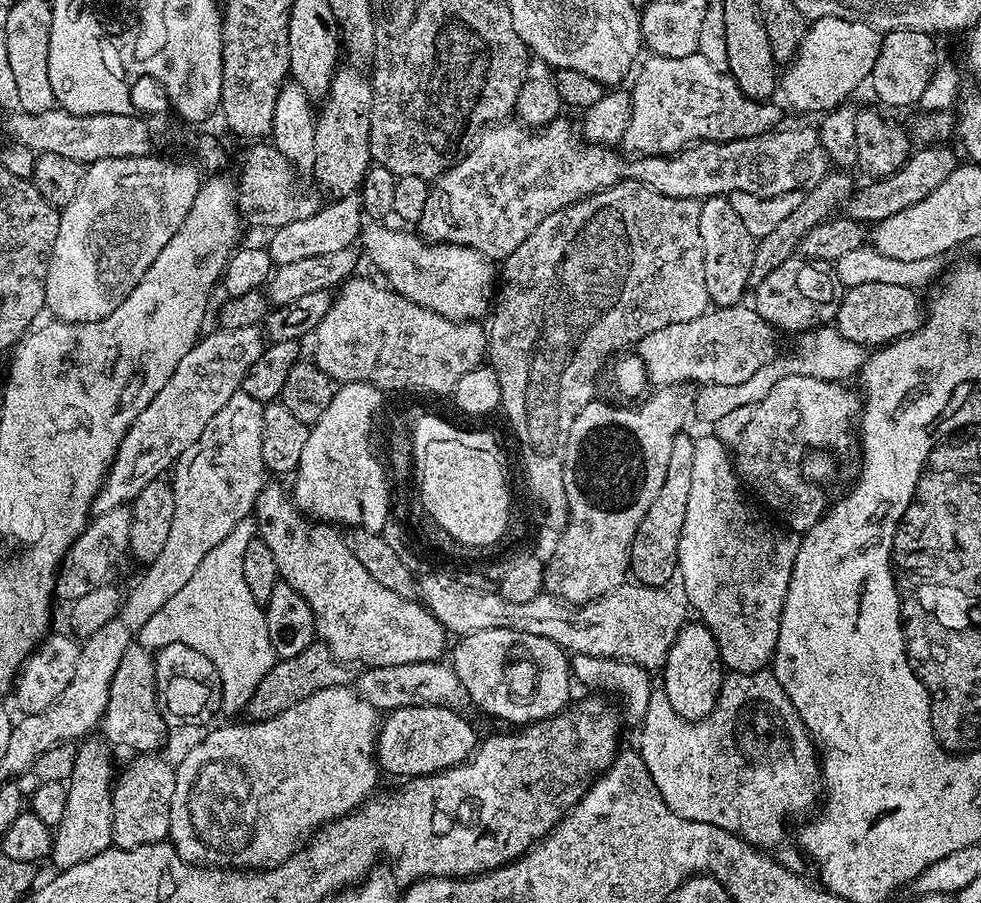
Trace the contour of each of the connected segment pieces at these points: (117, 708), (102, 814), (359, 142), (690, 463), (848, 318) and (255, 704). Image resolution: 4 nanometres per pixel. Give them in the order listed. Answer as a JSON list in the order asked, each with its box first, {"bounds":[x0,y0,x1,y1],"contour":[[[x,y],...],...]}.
[{"bounds":[102,642,170,754],"contour":[[[133,642],[118,663],[118,670],[110,682],[109,698],[103,708],[102,736],[109,745],[125,744],[133,748],[136,754],[156,754],[161,751],[170,726],[164,721],[160,703],[156,701],[156,661],[153,653],[139,642]]]},{"bounds":[53,739,113,856],"contour":[[[103,739],[86,740],[76,749],[74,770],[66,781],[68,789],[66,810],[63,811],[62,820],[58,827],[53,831],[53,853],[58,856],[59,854],[74,854],[73,856],[92,855],[101,853],[102,850],[113,845],[113,749]]]},{"bounds":[311,67,373,194],"contour":[[[337,67],[328,95],[319,108],[314,130],[314,166],[311,175],[316,176],[317,182],[326,191],[336,192],[332,194],[355,193],[373,163],[368,149],[372,117],[371,79],[356,68]]]},{"bounds":[630,430,696,588],"contour":[[[681,430],[670,445],[670,462],[666,465],[666,482],[662,482],[662,490],[658,490],[658,498],[650,502],[650,510],[646,510],[646,518],[638,526],[634,534],[634,542],[630,546],[630,572],[641,584],[649,584],[652,588],[667,585],[671,576],[678,572],[678,542],[682,538],[682,522],[686,522],[686,501],[690,498],[690,474],[694,467],[694,446],[696,440]]]},{"bounds":[834,282,926,346],"contour":[[[867,282],[853,288],[847,289],[840,297],[840,305],[836,311],[834,325],[838,334],[842,338],[850,339],[857,346],[864,344],[872,344],[871,346],[883,346],[891,344],[893,340],[909,336],[911,332],[917,332],[920,325],[924,323],[926,315],[925,305],[920,304],[920,300],[916,297],[915,287],[894,286],[893,283]]]},{"bounds":[246,642,353,722],"contour":[[[314,642],[306,650],[302,650],[302,654],[294,654],[294,658],[277,659],[266,674],[266,678],[262,678],[262,682],[258,682],[256,692],[246,707],[247,719],[252,722],[269,720],[282,714],[282,710],[310,698],[310,694],[318,694],[318,690],[351,685],[353,683],[351,681],[352,672],[348,668],[351,667],[345,661],[334,658],[332,651],[325,644],[319,642]]]}]

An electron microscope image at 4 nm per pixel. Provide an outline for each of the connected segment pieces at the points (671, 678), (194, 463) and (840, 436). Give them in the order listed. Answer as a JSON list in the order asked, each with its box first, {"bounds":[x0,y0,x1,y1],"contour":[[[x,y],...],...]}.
[{"bounds":[662,623,726,721],"contour":[[[685,623],[680,629],[676,641],[670,646],[662,669],[662,687],[666,698],[670,698],[670,706],[682,719],[690,721],[706,718],[710,710],[714,710],[726,675],[714,634],[704,623],[695,623]]]},{"bounds":[151,389,260,577],"contour":[[[244,389],[236,391],[226,405],[210,418],[209,425],[202,430],[198,440],[179,456],[172,472],[174,478],[171,477],[170,480],[175,502],[173,521],[170,522],[165,549],[151,564],[154,572],[182,572],[187,577],[194,574],[198,570],[199,563],[209,553],[211,545],[222,542],[238,522],[247,519],[253,513],[260,489],[258,474],[254,471],[254,460],[256,464],[256,410],[254,414],[254,408],[255,405]]]},{"bounds":[734,376,862,526],"contour":[[[784,376],[775,383],[770,389],[770,394],[766,398],[756,403],[751,415],[750,422],[747,423],[746,428],[742,430],[741,436],[734,445],[734,467],[736,475],[740,477],[740,483],[745,489],[753,488],[762,499],[768,503],[767,511],[770,513],[772,521],[776,524],[783,524],[785,526],[796,526],[792,524],[804,524],[803,526],[811,526],[829,520],[832,518],[832,511],[839,510],[842,498],[844,497],[846,488],[845,485],[840,485],[840,479],[843,476],[851,477],[854,472],[854,456],[852,460],[852,448],[857,447],[858,440],[854,433],[858,428],[858,421],[862,411],[862,400],[859,395],[855,396],[850,389],[846,388],[843,383],[834,380],[823,380],[822,378],[797,376]]]}]

